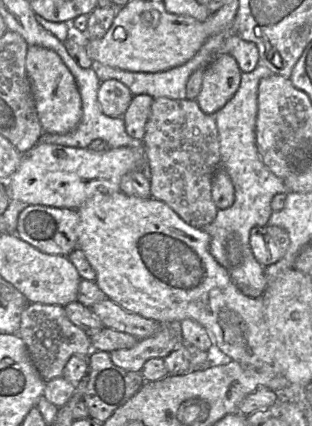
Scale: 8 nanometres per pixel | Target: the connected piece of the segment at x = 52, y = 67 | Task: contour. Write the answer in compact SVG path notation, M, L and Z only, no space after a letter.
M29 46L26 56L26 71L43 132L67 134L73 131L83 116L82 100L75 78L60 56L54 51L40 46Z

